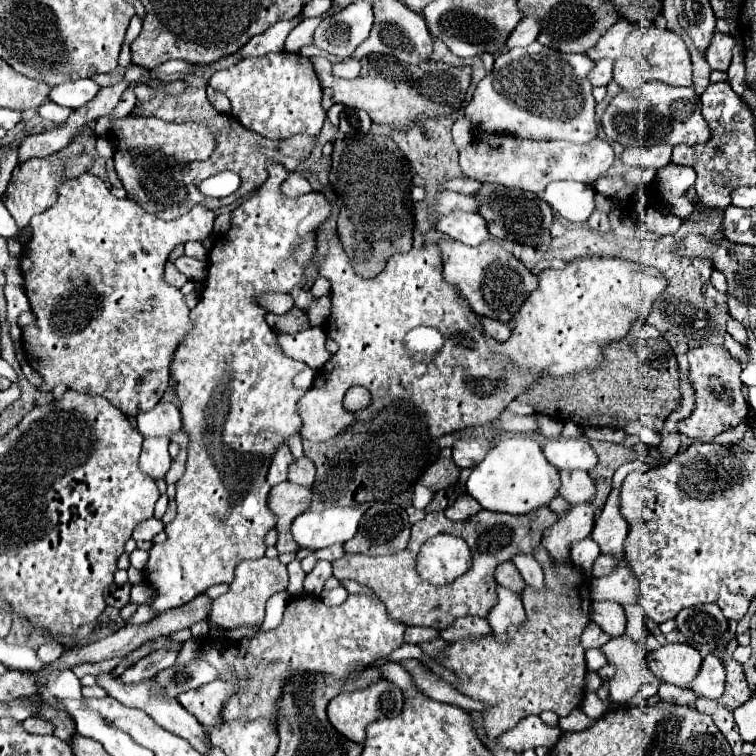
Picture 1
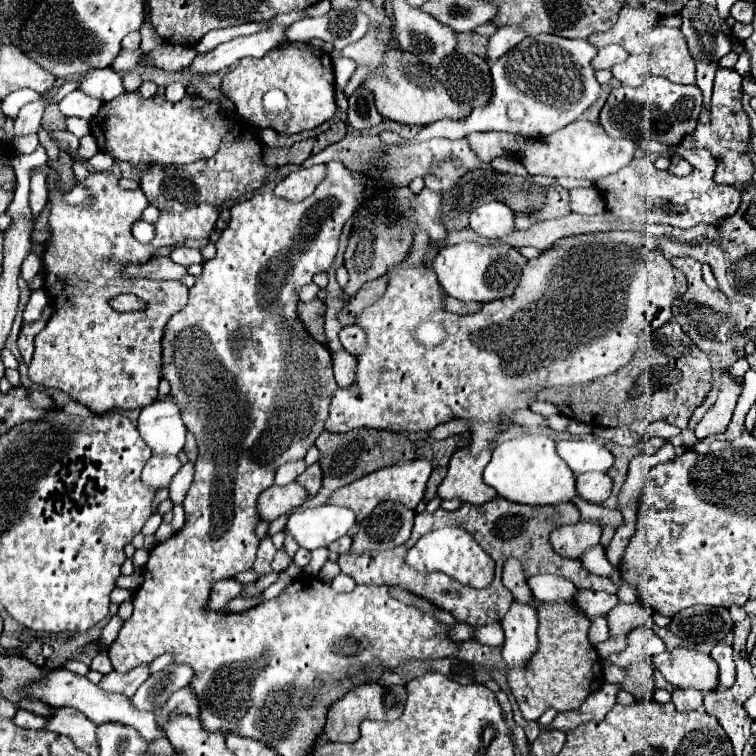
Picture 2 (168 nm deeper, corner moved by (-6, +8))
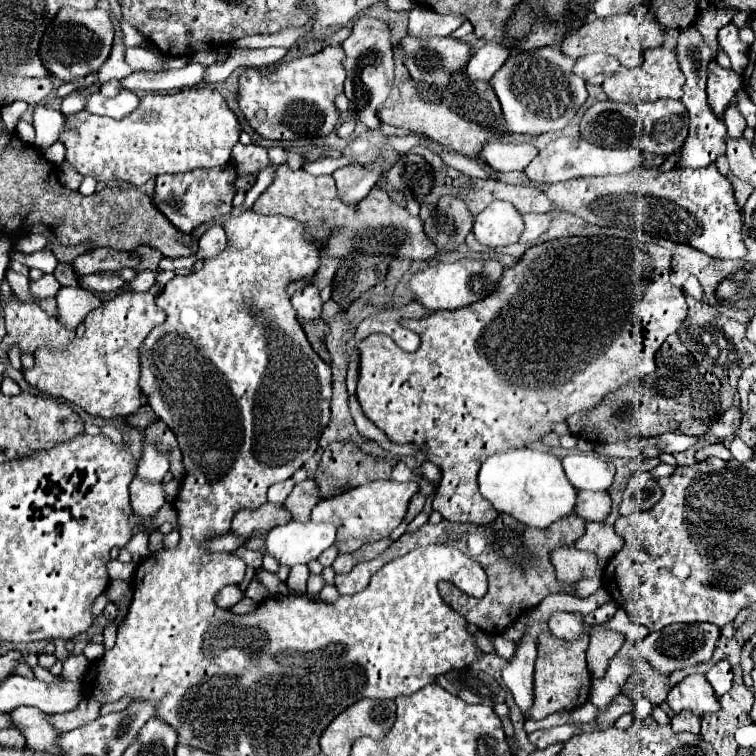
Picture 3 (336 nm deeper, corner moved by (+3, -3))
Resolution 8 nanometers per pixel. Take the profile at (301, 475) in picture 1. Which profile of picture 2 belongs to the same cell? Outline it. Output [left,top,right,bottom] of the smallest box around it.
[296,463,322,495]

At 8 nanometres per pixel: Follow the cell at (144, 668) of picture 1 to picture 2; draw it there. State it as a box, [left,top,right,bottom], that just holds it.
[98,667,150,697]

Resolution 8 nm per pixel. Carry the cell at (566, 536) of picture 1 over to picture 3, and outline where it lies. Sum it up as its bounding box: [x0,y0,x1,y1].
[551,546,599,582]

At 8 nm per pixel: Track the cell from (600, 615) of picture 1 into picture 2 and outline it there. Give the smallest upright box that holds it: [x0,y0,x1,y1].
[608,601,650,637]

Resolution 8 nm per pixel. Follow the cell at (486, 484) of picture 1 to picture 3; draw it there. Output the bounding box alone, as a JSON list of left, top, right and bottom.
[479,448,577,528]

